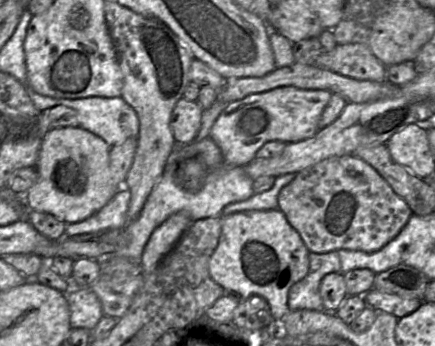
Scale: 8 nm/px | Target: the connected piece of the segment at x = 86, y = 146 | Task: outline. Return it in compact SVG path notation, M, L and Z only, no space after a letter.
M80 126L48 130L35 165L37 180L25 195L27 210L49 213L66 224L94 215L119 191L110 171L109 151L102 138Z

